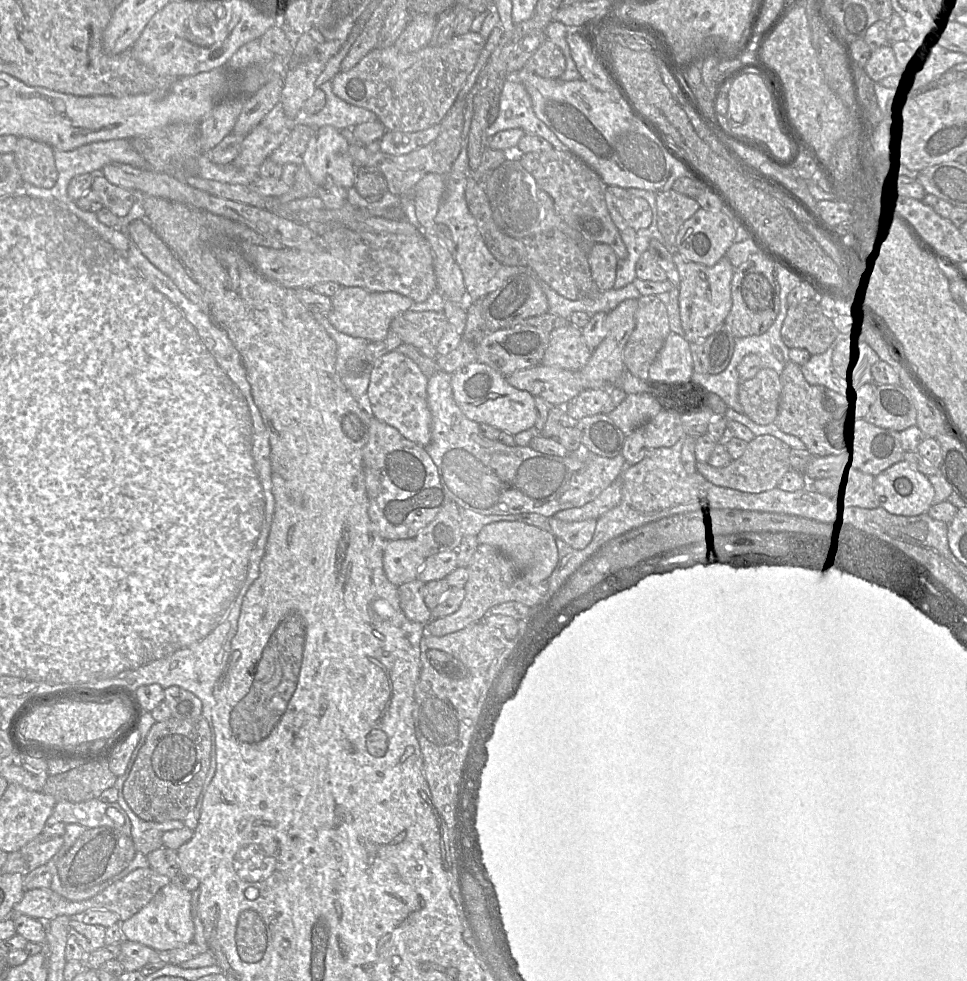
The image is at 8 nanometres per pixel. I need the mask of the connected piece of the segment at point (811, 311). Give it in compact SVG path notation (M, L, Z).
M808 299L800 302L796 307L788 307L785 319L781 326L781 338L788 348L799 348L809 352L810 355L821 354L825 352L834 342L836 328L832 321L825 316L815 299Z

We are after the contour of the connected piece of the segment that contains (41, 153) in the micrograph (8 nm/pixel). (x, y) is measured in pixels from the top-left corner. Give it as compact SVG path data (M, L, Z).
M19 137L13 152L22 178L37 187L52 188L57 181L54 148L28 137Z

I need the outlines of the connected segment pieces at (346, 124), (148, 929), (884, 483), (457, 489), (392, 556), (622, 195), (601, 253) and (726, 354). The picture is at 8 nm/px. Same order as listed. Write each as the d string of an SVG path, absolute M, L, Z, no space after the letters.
M326 81L323 83L319 89L324 91L326 95L326 104L322 110L315 114L306 114L306 113L299 113L295 117L295 123L291 125L290 130L292 130L295 126L303 124L311 127L313 130L319 129L322 126L330 125L335 127L336 129L340 130L342 135L351 143L357 143L354 138L354 134L352 128L358 124L371 122L377 120L377 116L370 110L358 107L352 104L345 102L344 100L340 99L336 96L332 89L332 81Z
M169 883L139 912L121 922L123 939L141 943L159 953L167 953L193 942L195 927L191 917L191 891Z
M906 461L894 464L873 481L879 504L889 513L901 516L926 514L935 504L935 489L928 477L911 468Z
M438 370L429 378L427 386L427 404L432 416L431 440L426 446L427 453L435 463L438 469L441 485L449 499L457 503L462 508L472 510L483 515L509 515L519 513L538 513L546 517L553 517L557 512L569 508L575 508L585 505L595 499L605 488L620 478L627 464L622 454L612 458L596 455L584 448L570 452L565 457L550 455L537 451L530 446L507 446L498 440L487 438L480 430L480 424L467 418L457 406L451 387L452 374Z
M414 538L389 540L383 556L385 574L391 583L399 587L417 578L426 558Z
M608 186L605 201L611 219L619 231L627 228L644 229L652 222L652 210L649 203L632 195L628 189Z
M595 243L588 253L591 276L599 291L613 288L618 264L618 257L607 244Z
M722 324L703 341L690 343L694 371L702 374L724 371L733 355L736 339Z

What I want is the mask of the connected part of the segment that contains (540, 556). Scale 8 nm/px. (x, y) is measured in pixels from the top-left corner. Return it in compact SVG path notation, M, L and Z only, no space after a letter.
M497 521L485 525L476 535L479 544L499 549L513 563L516 570L530 583L547 580L558 561L555 536L548 531L520 521Z

